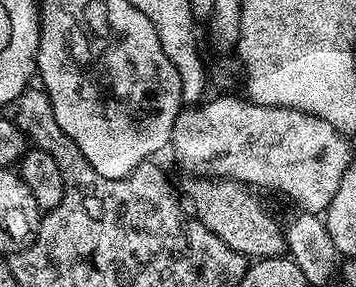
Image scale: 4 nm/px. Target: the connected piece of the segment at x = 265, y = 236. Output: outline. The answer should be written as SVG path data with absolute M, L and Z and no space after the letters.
M187 176L182 186L183 194L191 205L198 221L204 223L213 234L228 243L242 256L262 260L287 254L286 236L283 226L266 211L259 199L242 182L230 178Z

